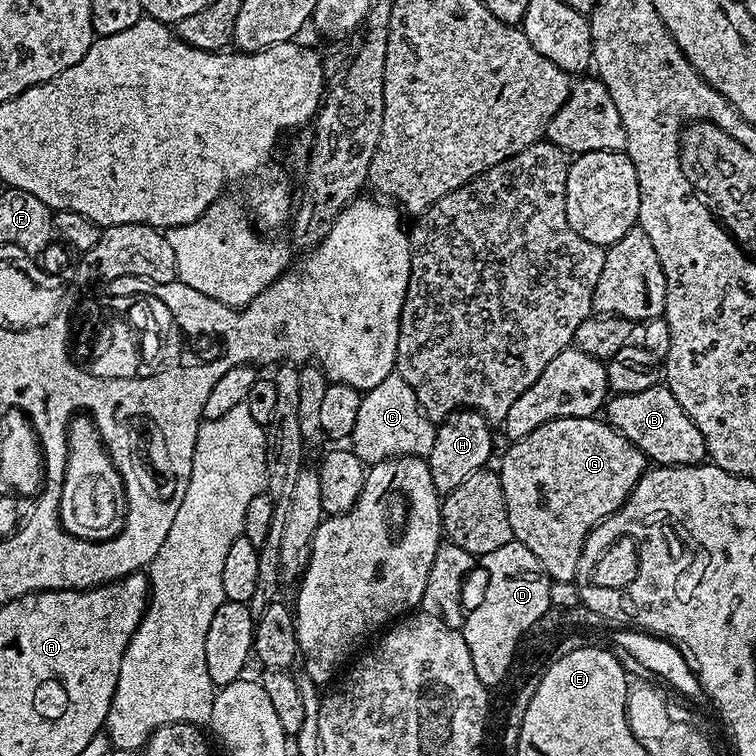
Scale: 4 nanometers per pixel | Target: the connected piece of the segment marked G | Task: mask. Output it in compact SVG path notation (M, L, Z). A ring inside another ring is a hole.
M563 416L551 420L526 434L526 438L511 441L507 446L498 473L513 539L542 562L544 572L557 585L568 584L580 568L580 555L585 555L584 543L588 535L601 527L600 520L607 521L619 512L636 483L643 478L645 454L617 428L596 416Z

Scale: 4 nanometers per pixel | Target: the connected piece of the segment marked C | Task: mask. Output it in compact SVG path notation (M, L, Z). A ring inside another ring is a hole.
M398 375L382 378L378 386L367 389L362 395L362 407L358 410L358 422L350 437L350 447L358 459L371 466L395 456L419 456L427 458L434 450L437 425L427 420L424 411L414 398L414 390Z

